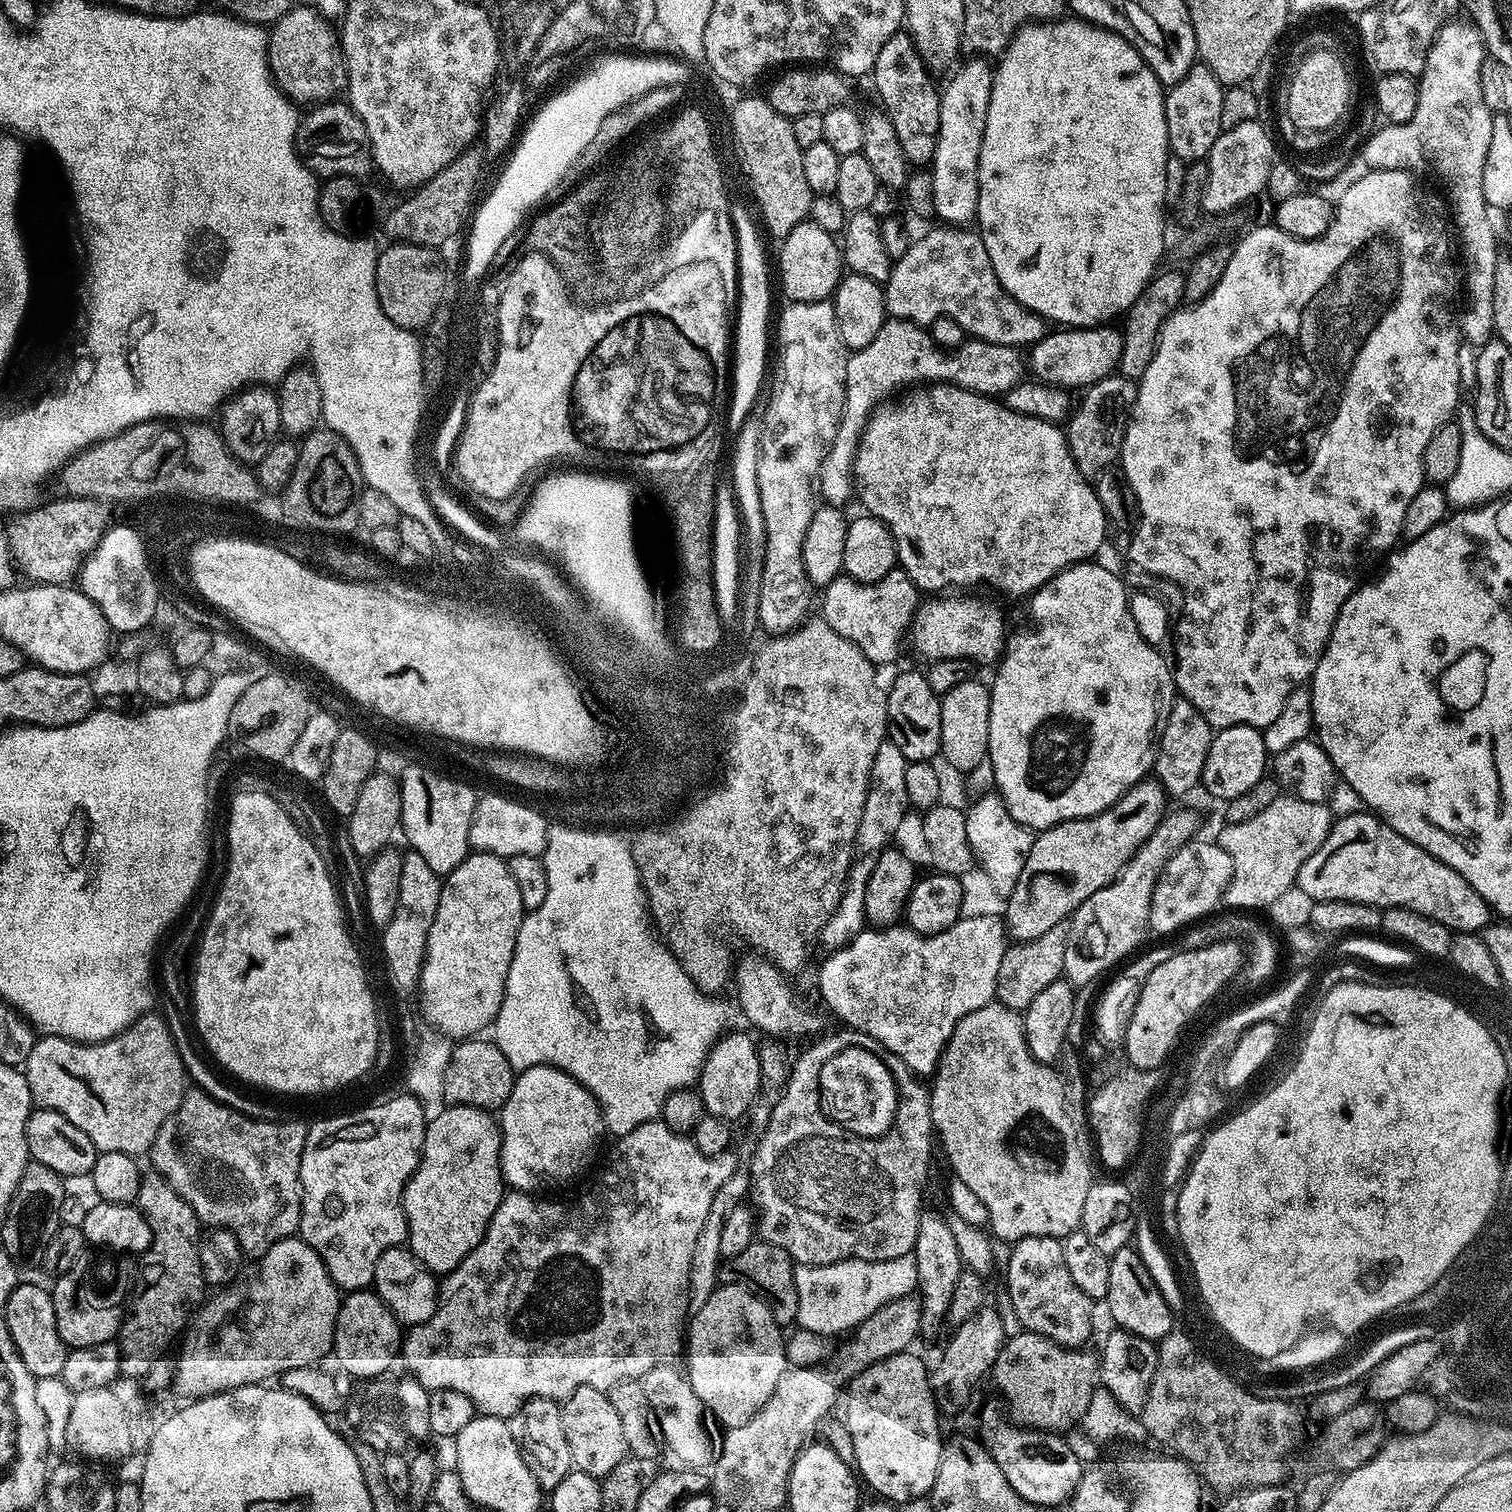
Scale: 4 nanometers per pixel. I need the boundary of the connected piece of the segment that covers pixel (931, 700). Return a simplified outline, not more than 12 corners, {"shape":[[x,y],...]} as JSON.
{"shape":[[923,671],[887,685],[887,739],[909,762],[942,746],[942,706]]}

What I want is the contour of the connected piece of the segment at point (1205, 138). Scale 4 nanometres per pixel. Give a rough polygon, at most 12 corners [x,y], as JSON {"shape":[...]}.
{"shape":[[1202,63],[1164,97],[1168,151],[1207,161],[1225,85]]}

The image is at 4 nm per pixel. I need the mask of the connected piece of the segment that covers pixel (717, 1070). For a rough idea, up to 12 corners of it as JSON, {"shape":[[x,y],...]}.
{"shape":[[746,1033],[716,1041],[698,1091],[707,1115],[737,1122],[761,1095]]}

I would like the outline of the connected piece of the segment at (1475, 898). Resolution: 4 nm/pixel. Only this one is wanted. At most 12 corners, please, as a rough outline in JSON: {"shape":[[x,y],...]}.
{"shape":[[1368,810],[1341,816],[1296,879],[1309,901],[1405,908],[1456,934],[1482,894]]}

